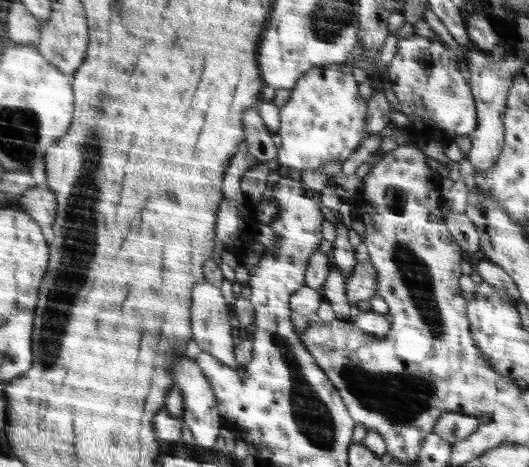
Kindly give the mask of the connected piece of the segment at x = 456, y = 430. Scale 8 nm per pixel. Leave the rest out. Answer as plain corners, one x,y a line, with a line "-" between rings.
451,411
436,424
434,431
438,436
453,444
458,440
466,440
468,436
472,436
476,430
479,430
484,424
484,420
480,418
480,416

